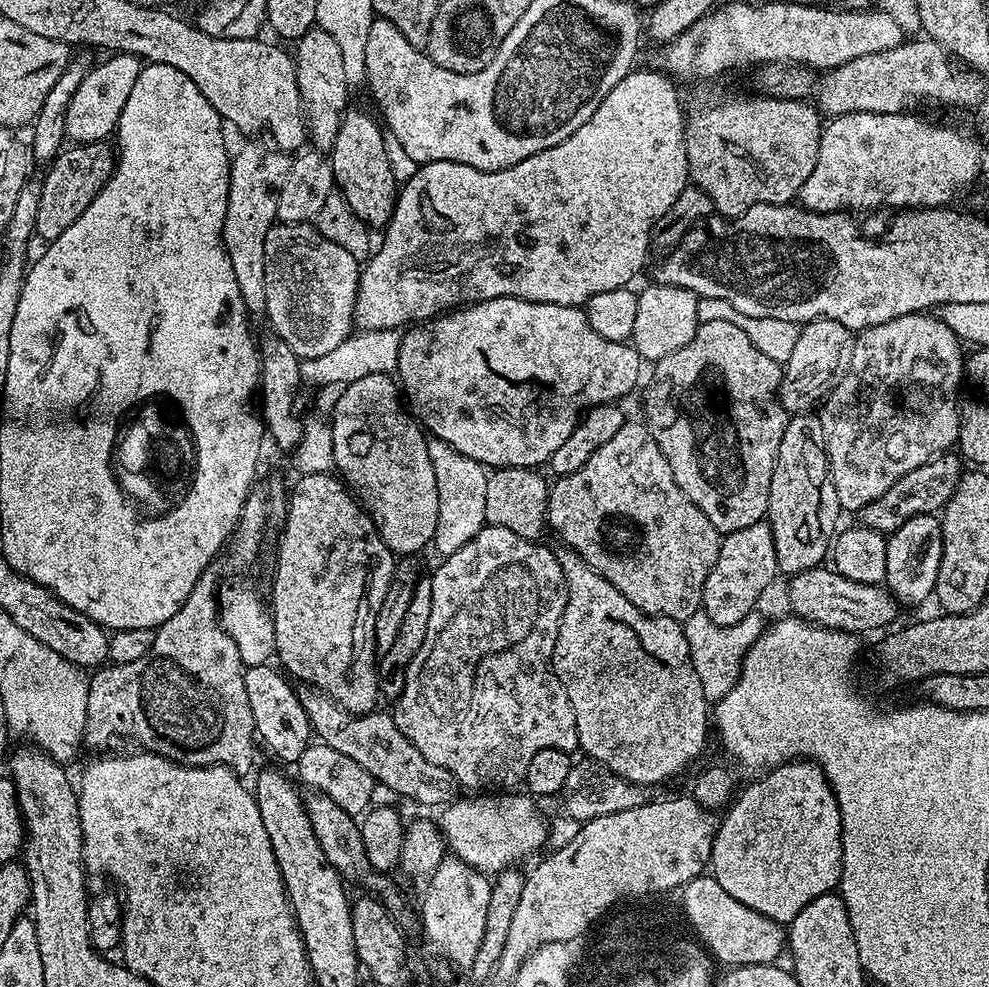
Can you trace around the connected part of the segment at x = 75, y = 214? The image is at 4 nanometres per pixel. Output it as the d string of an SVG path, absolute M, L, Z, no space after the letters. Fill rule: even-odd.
M108 140L65 147L60 155L47 165L48 173L40 180L42 198L38 198L36 236L44 239L44 242L51 242L57 240L67 228L74 226L86 206L94 202L102 186L106 186L106 182L112 177L117 159L117 153Z

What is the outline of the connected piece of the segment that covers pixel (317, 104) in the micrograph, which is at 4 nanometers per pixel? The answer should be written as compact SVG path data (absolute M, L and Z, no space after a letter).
M314 26L301 40L295 41L294 48L296 81L300 104L304 107L307 139L315 151L321 154L331 153L334 138L338 138L338 126L342 126L342 118L350 108L350 85L346 82L346 73L342 67L342 54L334 38L330 38L330 34L326 34L326 30L319 26Z

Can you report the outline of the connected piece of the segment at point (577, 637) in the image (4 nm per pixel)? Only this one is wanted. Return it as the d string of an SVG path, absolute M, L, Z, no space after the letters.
M564 550L559 553L562 574L566 582L568 597L562 614L562 622L558 626L558 642L554 642L554 654L552 655L552 673L562 682L562 690L566 690L566 698L570 698L570 706L574 710L574 722L578 730L578 748L587 759L608 768L616 776L628 780L632 784L641 786L653 786L652 784L664 784L672 780L683 768L688 768L700 756L700 751L707 742L707 732L710 732L710 701L704 696L702 685L698 680L694 663L688 656L686 634L684 625L679 620L671 620L665 616L647 616L638 606L634 606L602 574L592 569L576 552Z

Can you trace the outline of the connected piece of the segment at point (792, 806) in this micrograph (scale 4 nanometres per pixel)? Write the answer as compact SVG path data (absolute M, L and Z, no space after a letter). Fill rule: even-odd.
M797 758L791 762L782 763L774 769L765 771L763 776L764 781L754 781L740 797L737 795L727 805L726 811L723 813L723 815L725 814L724 820L722 816L716 829L710 872L716 877L716 881L722 886L722 890L726 890L726 894L730 894L730 898L742 902L742 906L750 906L750 910L758 910L758 914L776 921L781 926L787 926L796 917L798 910L802 910L802 906L814 902L814 898L818 898L822 894L836 892L839 889L840 875L842 874L842 814L838 810L836 795L832 792L826 774L819 764L814 764L807 758Z

